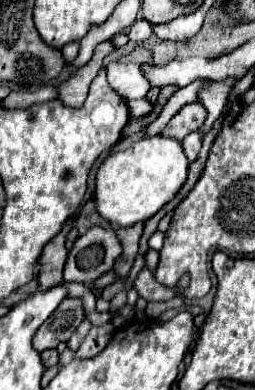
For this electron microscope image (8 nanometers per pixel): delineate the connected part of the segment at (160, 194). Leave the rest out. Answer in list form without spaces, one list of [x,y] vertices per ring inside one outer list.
[[[165,136],[141,138],[133,146],[121,152],[109,154],[95,176],[95,206],[103,220],[115,226],[133,226],[147,222],[157,214],[187,180],[189,160],[177,140]]]

